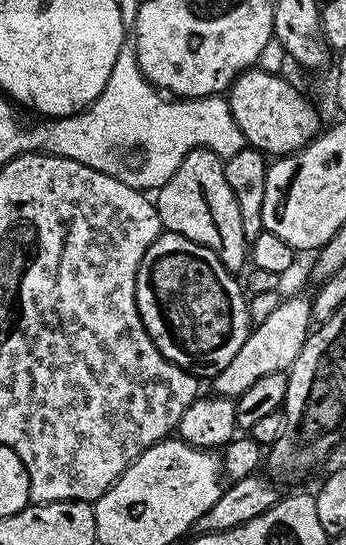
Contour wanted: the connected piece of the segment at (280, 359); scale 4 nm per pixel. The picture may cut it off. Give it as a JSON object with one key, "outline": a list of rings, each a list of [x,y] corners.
{"outline":[[[288,297],[282,300],[279,307],[275,307],[275,311],[271,311],[271,315],[267,315],[265,321],[256,322],[255,328],[250,332],[248,339],[243,343],[243,347],[239,347],[239,355],[235,355],[235,359],[231,359],[231,363],[227,363],[227,367],[223,367],[223,371],[219,371],[217,376],[212,378],[212,392],[223,397],[232,397],[234,399],[241,396],[243,391],[247,391],[247,387],[251,387],[251,383],[255,383],[255,379],[263,379],[263,375],[271,375],[272,373],[284,373],[288,371],[295,363],[295,359],[299,355],[299,351],[305,346],[305,340],[311,332],[311,301],[306,297]]]}

